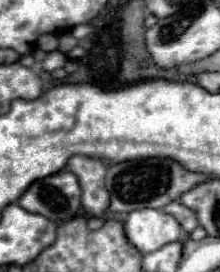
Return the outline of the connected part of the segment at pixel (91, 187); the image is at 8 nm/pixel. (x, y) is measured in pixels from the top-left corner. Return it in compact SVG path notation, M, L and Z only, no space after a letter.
M72 156L68 170L72 170L80 180L84 212L92 218L104 216L104 212L108 210L108 190L104 186L106 166L86 156Z

